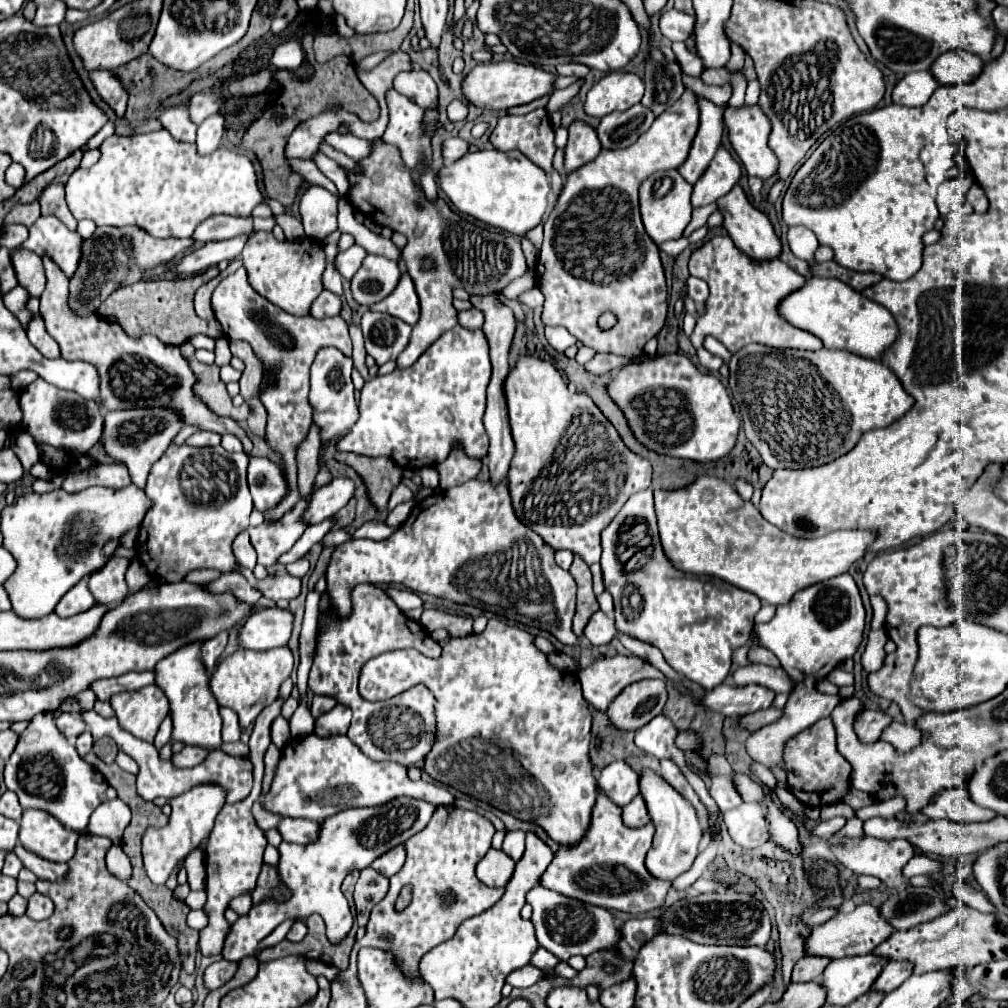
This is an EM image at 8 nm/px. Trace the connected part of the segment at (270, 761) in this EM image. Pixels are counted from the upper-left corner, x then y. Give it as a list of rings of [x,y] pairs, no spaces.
[[[271,743],[269,749],[265,751],[265,777],[263,777],[263,793],[269,791],[269,785],[273,781],[273,773],[275,773],[275,767],[277,767],[277,761],[281,757],[281,751]]]

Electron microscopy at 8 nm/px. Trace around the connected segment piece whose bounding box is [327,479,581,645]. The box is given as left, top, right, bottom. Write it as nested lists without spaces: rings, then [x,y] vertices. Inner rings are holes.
[[[471,479],[463,485],[457,485],[457,487],[451,487],[447,491],[439,491],[439,493],[433,493],[429,495],[427,499],[423,499],[421,503],[417,503],[409,515],[409,519],[387,539],[383,541],[377,541],[377,543],[371,543],[371,539],[355,539],[355,541],[349,541],[349,543],[343,543],[343,545],[337,545],[333,555],[331,555],[331,563],[327,567],[327,593],[329,593],[329,607],[331,607],[331,613],[339,619],[347,619],[352,612],[351,604],[351,591],[355,585],[359,583],[371,583],[371,585],[405,585],[407,589],[415,591],[415,593],[427,593],[427,595],[435,595],[435,597],[441,597],[441,599],[447,599],[451,603],[457,603],[457,605],[471,605],[471,607],[479,607],[479,609],[487,609],[491,613],[497,613],[509,621],[517,621],[521,625],[535,625],[537,629],[545,629],[549,633],[553,633],[561,643],[565,645],[579,645],[581,639],[573,633],[571,629],[571,623],[573,623],[573,615],[575,615],[575,601],[577,601],[577,585],[571,577],[569,571],[563,571],[557,563],[555,563],[555,551],[553,547],[549,547],[537,533],[533,533],[531,529],[527,529],[515,515],[513,511],[513,505],[511,505],[511,497],[509,497],[509,485],[507,481],[501,481],[501,483],[491,483],[491,481],[479,481],[479,479]],[[523,563],[533,563],[533,585],[519,585],[517,579],[523,579],[525,575],[525,565]]]

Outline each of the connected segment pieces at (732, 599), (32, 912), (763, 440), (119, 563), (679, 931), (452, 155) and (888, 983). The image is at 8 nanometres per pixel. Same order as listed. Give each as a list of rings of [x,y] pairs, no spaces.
[[[651,489],[635,493],[623,505],[619,515],[611,521],[611,525],[603,529],[601,543],[603,543],[603,557],[601,557],[603,581],[605,589],[613,595],[615,601],[617,631],[633,633],[633,637],[661,649],[665,661],[673,665],[675,671],[699,683],[703,689],[709,691],[721,685],[731,669],[733,651],[749,641],[749,633],[753,629],[753,617],[761,609],[761,601],[755,595],[741,591],[729,583],[723,585],[721,581],[720,587],[719,582],[712,583],[710,578],[683,573],[667,559],[657,531],[657,517],[653,509]]]
[[[38,892],[28,899],[26,915],[27,917],[31,917],[31,919],[35,919],[35,921],[41,921],[41,919],[45,919],[45,917],[50,917],[54,912],[54,903],[49,897],[43,897],[43,895],[39,895]]]
[[[745,345],[733,353],[729,371],[745,433],[773,469],[827,465],[849,453],[865,431],[889,427],[915,405],[887,365],[837,349],[813,353]]]
[[[113,557],[105,565],[105,569],[89,577],[89,591],[93,593],[97,603],[113,608],[127,597],[129,589],[125,583],[125,571],[129,563],[131,561],[125,557]]]
[[[725,891],[725,893],[703,893],[697,897],[685,897],[675,901],[669,909],[663,911],[663,917],[643,917],[631,919],[623,925],[623,941],[633,949],[639,951],[641,945],[651,941],[657,931],[663,929],[669,935],[683,935],[693,943],[701,945],[757,945],[765,947],[771,937],[771,919],[761,901],[757,901],[749,893]]]
[[[451,137],[443,143],[443,157],[445,157],[445,165],[455,163],[459,157],[463,157],[469,151],[469,143],[461,137]]]
[[[889,961],[871,989],[885,991],[885,993],[895,991],[911,975],[913,975],[913,963],[911,961]]]

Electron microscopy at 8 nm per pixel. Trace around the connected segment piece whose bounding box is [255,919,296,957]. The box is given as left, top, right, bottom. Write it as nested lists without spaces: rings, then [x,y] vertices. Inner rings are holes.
[[[287,919],[281,923],[270,935],[268,935],[259,943],[255,957],[257,957],[263,949],[272,947],[285,939],[286,934],[295,922],[296,919]]]

